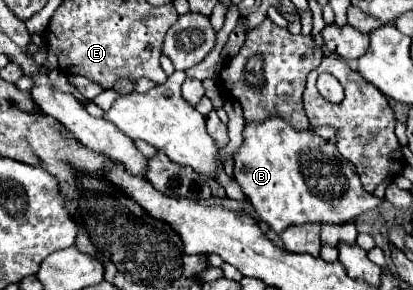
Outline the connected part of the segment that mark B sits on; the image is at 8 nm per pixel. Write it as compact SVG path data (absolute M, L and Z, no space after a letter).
M269 117L263 123L245 123L243 127L243 145L235 153L235 181L241 185L243 193L253 203L257 215L275 231L281 233L289 225L303 223L347 223L353 221L359 213L369 211L383 203L375 195L367 193L361 187L355 167L339 155L337 147L329 141L323 141L319 135L309 131L295 131L285 119Z

